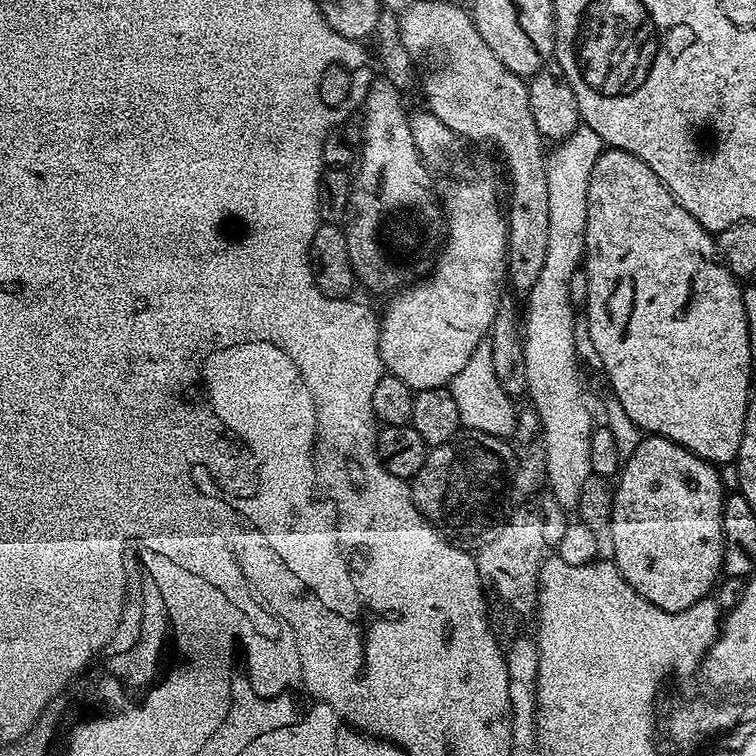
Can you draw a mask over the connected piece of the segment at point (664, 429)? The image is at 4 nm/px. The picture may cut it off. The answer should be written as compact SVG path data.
M608 148L594 162L594 170L590 174L590 190L588 191L588 225L584 235L584 259L582 261L582 276L588 279L588 340L608 375L608 384L620 403L620 408L645 433L654 436L664 436L668 440L681 444L695 456L700 456L710 464L723 466L735 461L744 423L748 413L748 383L754 376L750 366L750 346L748 345L748 323L744 309L744 293L737 277L733 276L718 259L716 242L713 233L693 218L690 213L672 197L672 191L667 188L632 152L624 152L620 148Z

